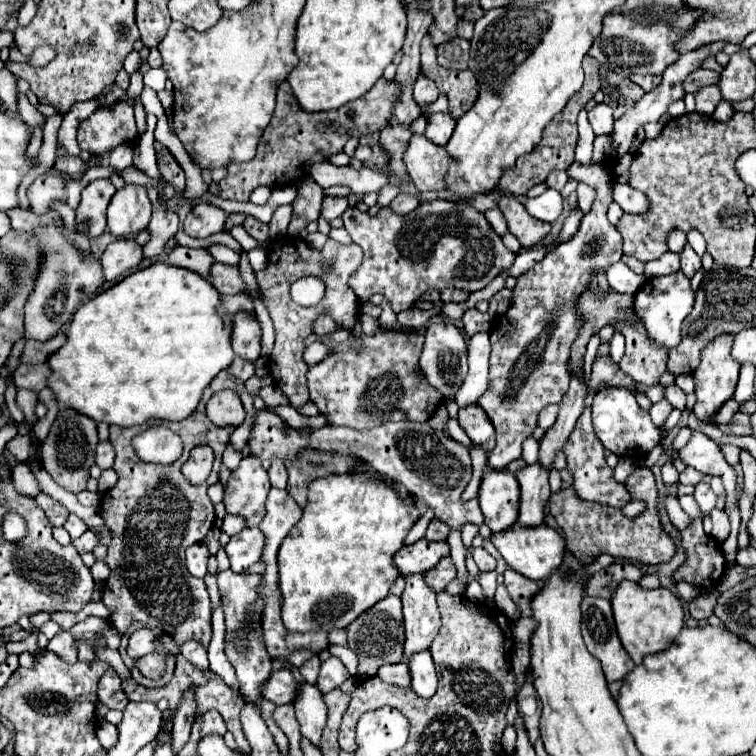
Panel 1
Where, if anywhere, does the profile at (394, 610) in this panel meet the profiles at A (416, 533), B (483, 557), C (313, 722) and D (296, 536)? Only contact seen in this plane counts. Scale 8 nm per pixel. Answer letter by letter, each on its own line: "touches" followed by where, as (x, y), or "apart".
A: apart
B: apart
C: apart
D: touches (367, 609)

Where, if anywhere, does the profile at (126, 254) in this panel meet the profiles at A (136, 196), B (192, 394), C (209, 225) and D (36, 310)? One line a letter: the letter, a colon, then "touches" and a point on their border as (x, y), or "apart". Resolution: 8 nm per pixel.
A: touches (125, 238)
B: touches (127, 274)
C: apart
D: touches (100, 269)

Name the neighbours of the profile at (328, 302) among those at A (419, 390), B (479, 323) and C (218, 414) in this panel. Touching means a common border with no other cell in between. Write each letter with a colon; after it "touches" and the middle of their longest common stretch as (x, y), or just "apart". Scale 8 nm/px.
A: touches (306, 383)
B: apart
C: apart

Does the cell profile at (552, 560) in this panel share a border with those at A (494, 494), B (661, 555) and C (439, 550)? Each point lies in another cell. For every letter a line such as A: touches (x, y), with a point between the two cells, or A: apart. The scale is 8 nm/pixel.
A: touches (505, 530)
B: touches (564, 539)
C: apart

